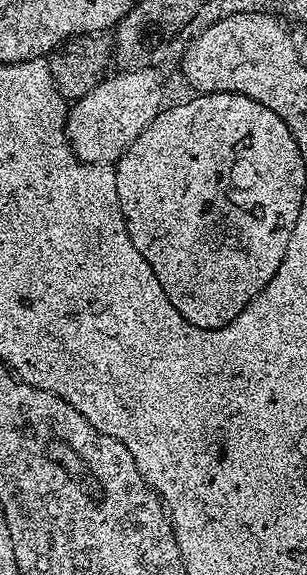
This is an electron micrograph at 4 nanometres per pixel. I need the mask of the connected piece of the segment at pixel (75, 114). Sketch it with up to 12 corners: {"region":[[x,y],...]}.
{"region":[[151,67],[116,70],[67,113],[81,163],[116,164],[164,106]]}

